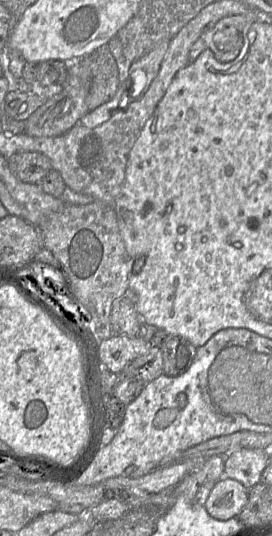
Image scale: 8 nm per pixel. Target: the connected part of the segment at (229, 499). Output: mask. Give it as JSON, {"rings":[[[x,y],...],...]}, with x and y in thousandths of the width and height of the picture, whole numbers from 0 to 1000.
{"rings":[[[820,890],[794,899],[757,938],[761,955],[798,970],[871,965],[912,935],[915,912],[871,896]]]}

